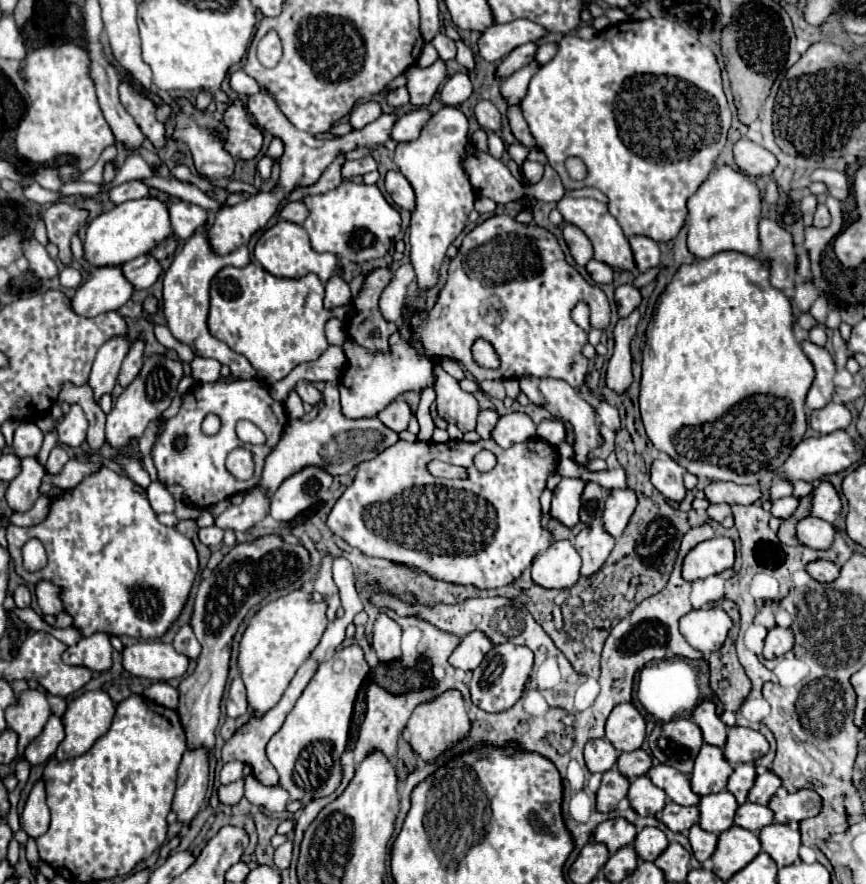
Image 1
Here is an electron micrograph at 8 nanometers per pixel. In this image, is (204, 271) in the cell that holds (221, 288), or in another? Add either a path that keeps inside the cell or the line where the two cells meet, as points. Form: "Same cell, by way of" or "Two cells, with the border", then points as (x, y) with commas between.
Two cells, with the border (253, 262), (245, 267), (228, 265), (226, 268), (219, 270), (214, 279), (212, 279), (212, 283), (210, 283), (208, 327), (215, 338), (225, 343)

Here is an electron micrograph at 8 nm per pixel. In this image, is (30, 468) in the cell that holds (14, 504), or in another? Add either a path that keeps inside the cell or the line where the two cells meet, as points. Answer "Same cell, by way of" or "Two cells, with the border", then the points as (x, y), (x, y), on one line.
Same cell, by way of (15, 490)

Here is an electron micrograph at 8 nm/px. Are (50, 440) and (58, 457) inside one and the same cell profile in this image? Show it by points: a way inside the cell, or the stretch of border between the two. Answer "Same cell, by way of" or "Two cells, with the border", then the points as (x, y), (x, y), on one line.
Two cells, with the border (44, 467), (45, 464), (47, 464), (49, 454), (51, 454), (51, 450), (53, 450), (53, 448), (59, 443)

